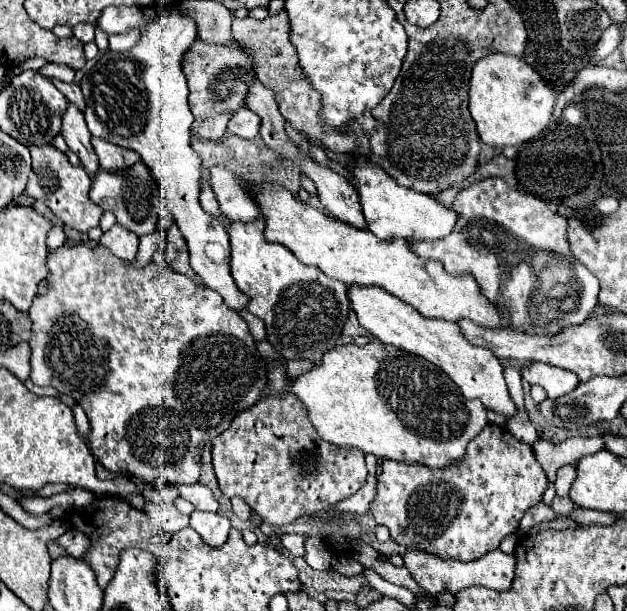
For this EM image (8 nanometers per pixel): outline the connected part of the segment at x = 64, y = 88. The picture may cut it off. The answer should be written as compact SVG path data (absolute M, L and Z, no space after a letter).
M55 78L53 84L55 84L55 88L59 88L65 94L65 98L69 102L73 102L79 110L85 110L85 98L83 98L83 92L81 92L81 88L77 84L65 84L65 82L57 80L57 78Z

